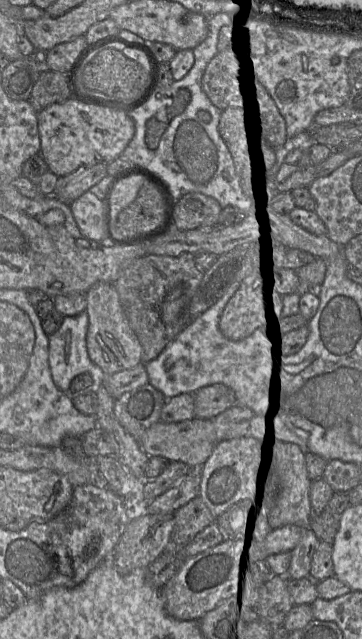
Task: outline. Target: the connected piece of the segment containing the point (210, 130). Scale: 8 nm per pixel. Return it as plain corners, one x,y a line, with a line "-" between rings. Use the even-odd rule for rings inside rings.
222,17
209,19
208,36
192,50
195,62
188,74
182,80
174,81
169,88
158,87
145,104
128,113
134,121
135,133
120,158
133,165
141,165
164,180
175,201
187,193
196,192
212,198
221,209
232,207
242,217
248,217
250,196
242,191
232,157
218,131
221,113
201,88
204,72
218,53
220,30
228,22
231,21
-
165,111
179,111
180,114
171,114
173,117
170,117
166,128
164,124
158,148
152,151
146,145
147,122
152,118
160,122

